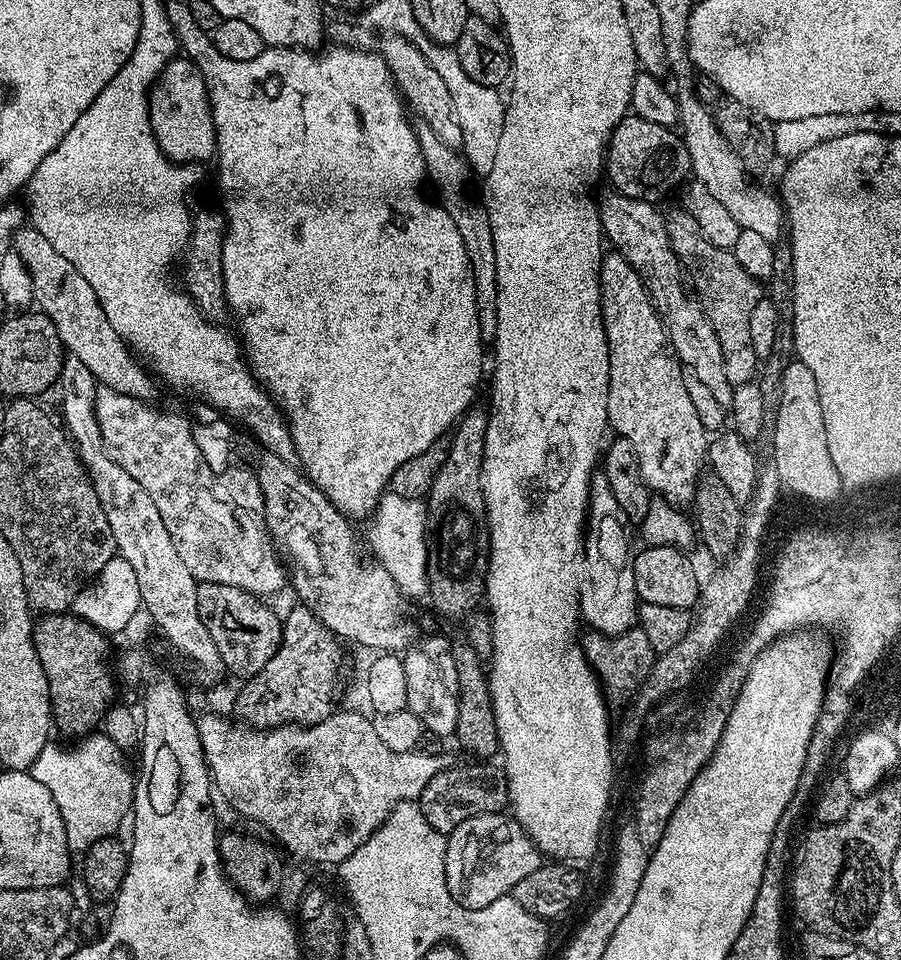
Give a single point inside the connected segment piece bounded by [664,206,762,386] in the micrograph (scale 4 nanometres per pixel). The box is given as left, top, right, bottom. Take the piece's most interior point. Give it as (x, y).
(727, 293)

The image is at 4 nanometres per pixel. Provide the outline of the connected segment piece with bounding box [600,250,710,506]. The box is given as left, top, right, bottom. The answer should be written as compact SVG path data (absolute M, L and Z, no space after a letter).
M615 250L609 251L600 264L600 297L610 354L608 427L616 436L626 438L634 445L640 473L653 493L660 495L661 492L665 501L684 506L687 500L689 503L696 499L696 484L706 468L710 436L704 431L702 422L698 422L698 414L690 403L690 394L686 394L682 365L668 343L668 334L664 331L664 324L652 304L648 289L644 287L644 280L634 266L630 266L630 262L626 262L626 258Z

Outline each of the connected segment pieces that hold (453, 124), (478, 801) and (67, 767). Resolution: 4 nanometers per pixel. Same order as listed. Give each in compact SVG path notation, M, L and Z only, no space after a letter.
M388 34L383 37L384 49L382 55L390 74L394 78L396 87L400 89L401 97L407 107L420 115L419 121L430 126L446 146L459 149L462 145L462 126L458 126L458 118L454 115L454 101L450 98L450 90L446 90L438 70L430 66L430 62L422 54L417 44L407 40L404 36Z
M472 762L469 768L445 767L426 784L417 804L430 826L445 834L453 832L466 818L478 818L478 814L503 813L509 807L508 777L503 767L492 762Z
M92 734L81 739L77 748L59 748L49 742L34 758L30 769L34 778L54 794L62 822L66 826L66 838L73 853L83 854L91 844L119 833L120 823L132 811L134 772L128 769L125 749L118 747L109 736Z

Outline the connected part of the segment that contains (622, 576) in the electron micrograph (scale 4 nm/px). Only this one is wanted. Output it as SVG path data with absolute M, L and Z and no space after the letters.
M603 471L592 473L592 488L588 491L588 519L586 521L586 551L582 565L582 583L580 586L580 614L583 623L591 631L602 635L617 637L637 627L638 597L634 586L634 566L632 556L628 552L628 532L624 529L626 517L618 506L618 498L614 498L614 490L610 490L610 482Z

